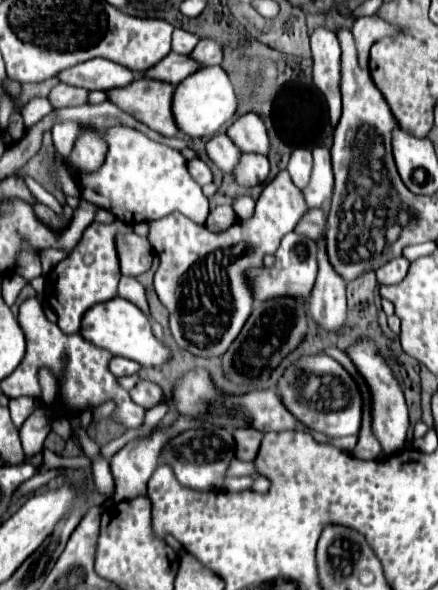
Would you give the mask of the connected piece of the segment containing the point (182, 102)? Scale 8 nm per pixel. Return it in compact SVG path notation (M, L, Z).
M208 66L196 74L190 74L176 86L176 94L172 94L172 116L176 118L176 126L180 126L180 132L192 138L218 134L218 130L230 122L234 112L236 94L228 74L220 66Z

